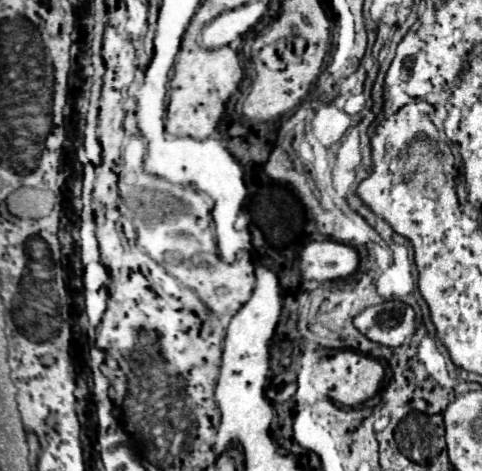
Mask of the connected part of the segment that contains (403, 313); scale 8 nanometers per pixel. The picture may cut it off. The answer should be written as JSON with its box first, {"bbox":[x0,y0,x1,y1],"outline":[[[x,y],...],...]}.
{"bbox":[354,300,416,348],"outline":[[[390,300],[366,308],[354,318],[354,326],[372,342],[396,348],[416,332],[416,312],[412,306]]]}

